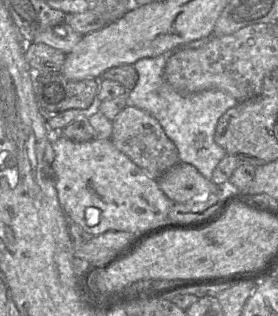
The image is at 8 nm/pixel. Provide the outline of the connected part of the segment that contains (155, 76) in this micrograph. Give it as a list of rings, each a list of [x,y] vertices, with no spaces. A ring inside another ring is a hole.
[[[205,37],[184,43],[157,57],[138,60],[133,64],[138,73],[138,81],[135,87],[127,92],[129,105],[148,112],[159,121],[166,135],[178,148],[179,161],[195,166],[209,180],[212,179],[213,171],[219,162],[228,155],[227,151],[215,141],[217,123],[220,117],[239,101],[219,90],[180,92],[164,79],[164,68],[169,58],[176,52],[201,48],[209,42],[210,38]]]

